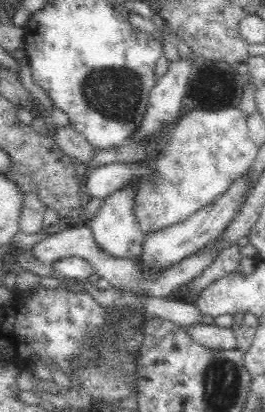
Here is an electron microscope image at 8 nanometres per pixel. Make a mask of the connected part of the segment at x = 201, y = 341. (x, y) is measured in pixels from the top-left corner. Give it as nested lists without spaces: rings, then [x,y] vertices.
[[[191,324],[182,326],[193,343],[210,350],[235,349],[235,332],[231,328],[220,328],[213,324]]]

